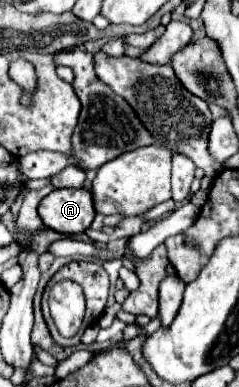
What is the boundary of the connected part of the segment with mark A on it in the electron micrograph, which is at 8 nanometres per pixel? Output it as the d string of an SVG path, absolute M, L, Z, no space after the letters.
M84 188L50 192L46 198L42 198L38 214L46 228L60 234L80 234L92 224L96 216L92 194Z

